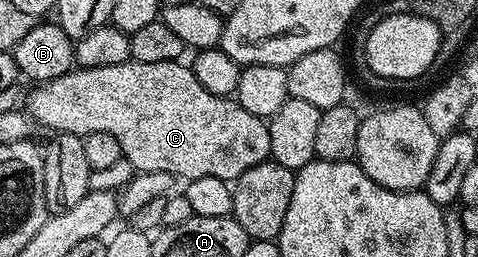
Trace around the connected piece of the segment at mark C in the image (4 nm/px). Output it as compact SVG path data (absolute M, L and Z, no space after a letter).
M125 60L120 66L75 67L60 78L41 81L24 100L35 125L51 128L51 133L67 132L77 136L88 134L112 134L120 142L120 150L135 172L164 170L176 178L183 176L189 182L196 178L220 178L231 182L244 170L264 162L270 156L270 126L263 117L248 114L237 99L208 94L200 82L196 82L193 67L172 62L136 62Z

